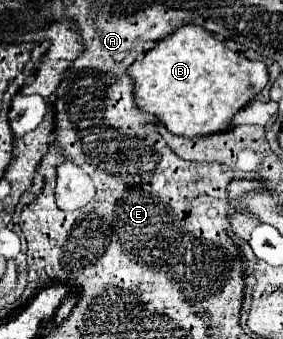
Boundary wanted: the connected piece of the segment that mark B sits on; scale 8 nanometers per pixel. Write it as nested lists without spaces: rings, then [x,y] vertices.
[[[187,24],[159,40],[141,60],[135,60],[127,74],[135,84],[135,104],[155,116],[171,134],[193,138],[223,130],[227,122],[245,108],[265,86],[267,66],[247,60],[229,50],[203,26]]]

